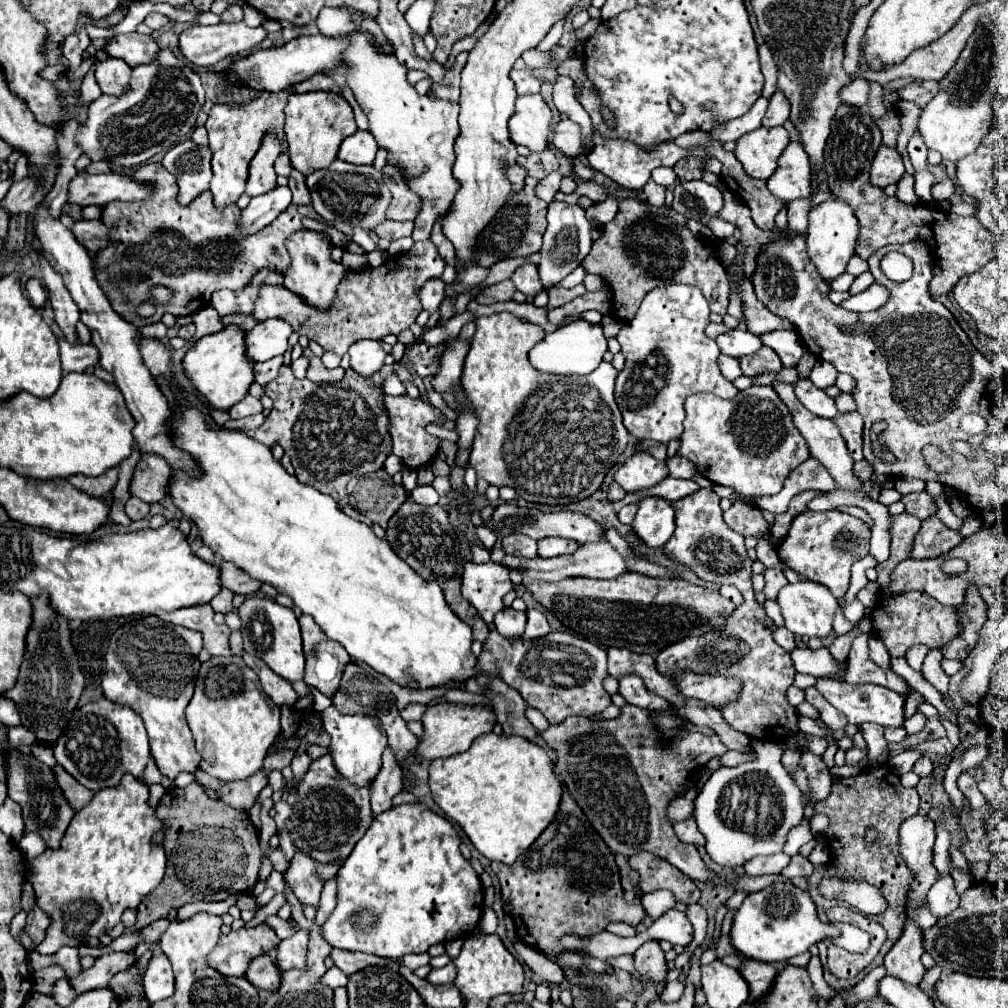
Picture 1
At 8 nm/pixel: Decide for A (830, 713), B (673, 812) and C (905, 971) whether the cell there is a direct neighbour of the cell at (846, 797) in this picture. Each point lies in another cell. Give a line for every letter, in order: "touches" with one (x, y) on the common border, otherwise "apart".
A: apart
B: apart
C: touches (896, 940)

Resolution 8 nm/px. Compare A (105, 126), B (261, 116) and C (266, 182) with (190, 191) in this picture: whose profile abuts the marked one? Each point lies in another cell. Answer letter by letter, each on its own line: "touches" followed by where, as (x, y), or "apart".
A: touches (180, 140)
B: touches (210, 165)
C: apart

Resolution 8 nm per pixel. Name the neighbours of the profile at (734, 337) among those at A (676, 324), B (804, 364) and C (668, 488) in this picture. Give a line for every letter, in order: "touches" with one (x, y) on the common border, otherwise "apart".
A: touches (717, 346)
B: apart
C: apart

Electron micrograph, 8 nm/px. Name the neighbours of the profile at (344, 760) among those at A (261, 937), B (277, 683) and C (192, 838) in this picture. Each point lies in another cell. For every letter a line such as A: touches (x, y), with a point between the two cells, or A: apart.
A: apart
B: apart
C: apart

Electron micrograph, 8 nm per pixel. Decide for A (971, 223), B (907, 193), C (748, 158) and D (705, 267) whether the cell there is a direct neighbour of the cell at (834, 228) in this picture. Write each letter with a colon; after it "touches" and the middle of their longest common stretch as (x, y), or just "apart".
A: touches (854, 215)
B: apart
C: apart
D: apart

